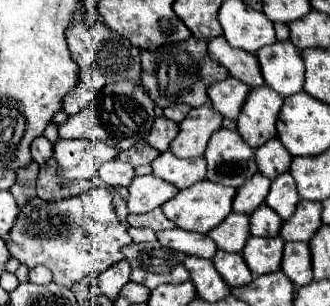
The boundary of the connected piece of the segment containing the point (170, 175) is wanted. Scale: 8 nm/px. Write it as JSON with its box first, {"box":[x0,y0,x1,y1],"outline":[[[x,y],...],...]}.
{"box":[152,150,206,190],"outline":[[[166,150],[152,162],[152,168],[154,168],[154,176],[174,184],[178,190],[184,190],[206,178],[204,156],[196,160],[194,158],[182,160],[182,158],[176,158],[170,150]]]}

